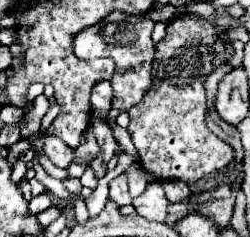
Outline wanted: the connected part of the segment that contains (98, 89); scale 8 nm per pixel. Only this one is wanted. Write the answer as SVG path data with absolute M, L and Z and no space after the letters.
M99 81L93 85L93 93L91 93L91 105L93 105L93 115L115 123L113 119L109 119L109 109L111 109L111 99L113 99L113 91L111 91L111 83L109 81Z

